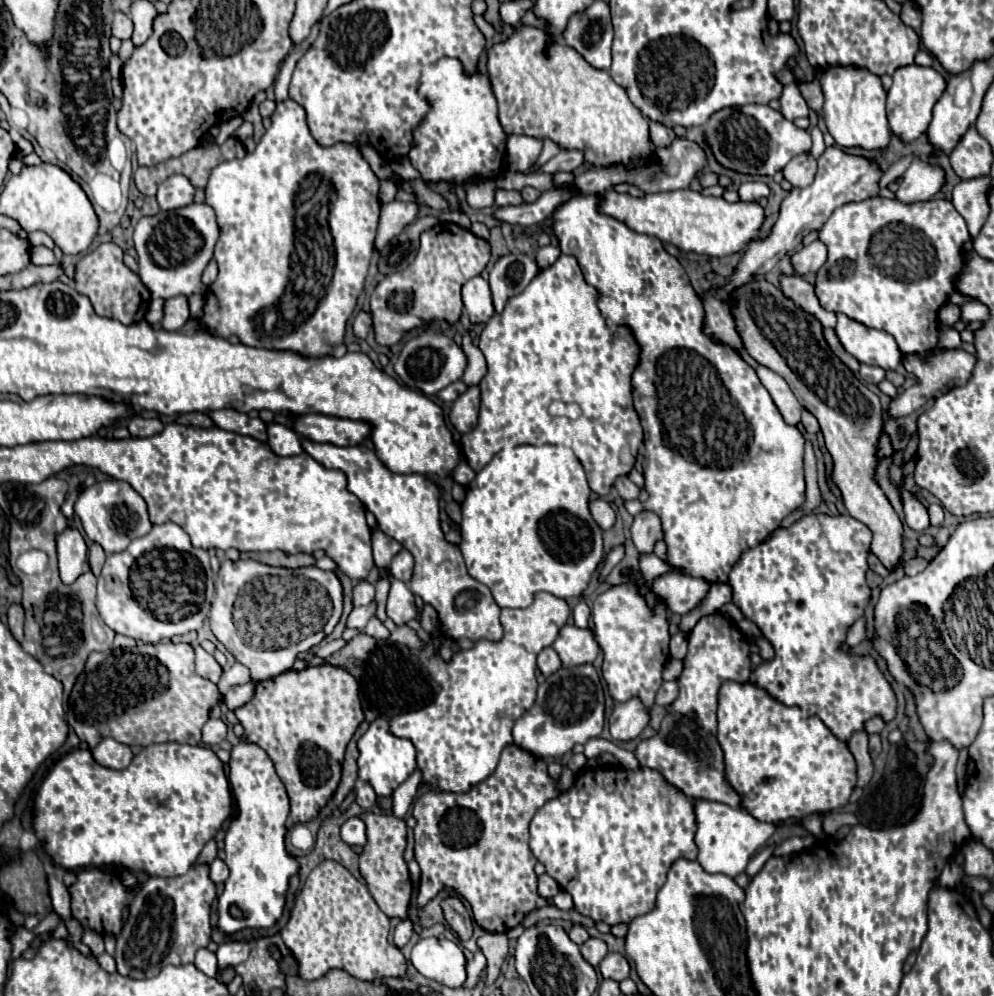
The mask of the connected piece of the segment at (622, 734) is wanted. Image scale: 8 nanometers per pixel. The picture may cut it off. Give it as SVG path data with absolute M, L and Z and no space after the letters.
M630 698L628 702L614 706L608 726L614 740L634 740L646 728L648 722L648 708L640 702L640 698Z

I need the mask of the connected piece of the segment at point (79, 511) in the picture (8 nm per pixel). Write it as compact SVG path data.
M104 480L96 482L94 486L82 488L74 504L74 514L80 518L86 536L92 542L100 544L106 554L126 550L134 538L144 536L152 528L144 498L122 480Z

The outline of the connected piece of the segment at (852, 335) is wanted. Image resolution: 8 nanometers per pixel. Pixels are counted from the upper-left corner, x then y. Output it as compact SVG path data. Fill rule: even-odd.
M838 314L836 334L846 352L862 364L880 366L882 370L896 370L902 362L902 352L888 332L868 328L844 314Z

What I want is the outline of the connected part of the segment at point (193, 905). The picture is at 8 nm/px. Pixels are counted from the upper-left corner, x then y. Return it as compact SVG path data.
M208 866L190 870L178 878L148 878L130 902L130 916L116 940L116 966L128 978L152 978L164 966L184 966L194 962L200 948L210 942L210 906L216 886L208 876Z

